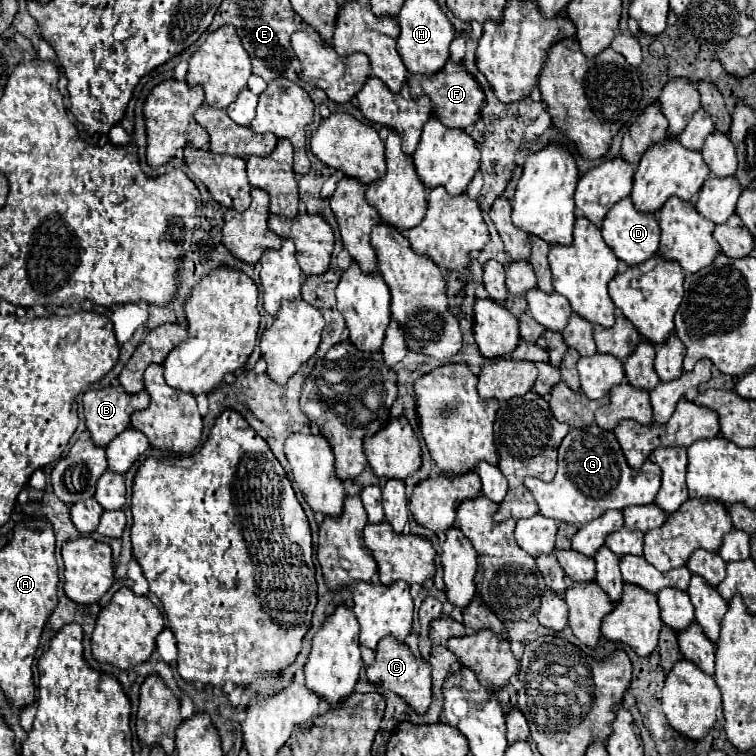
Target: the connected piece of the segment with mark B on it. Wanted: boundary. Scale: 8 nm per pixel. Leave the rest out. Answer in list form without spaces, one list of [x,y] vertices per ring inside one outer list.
[[[105,386],[83,394],[83,412],[87,430],[97,446],[107,446],[119,432],[131,424],[131,414],[149,404],[147,390],[127,394],[121,386]]]

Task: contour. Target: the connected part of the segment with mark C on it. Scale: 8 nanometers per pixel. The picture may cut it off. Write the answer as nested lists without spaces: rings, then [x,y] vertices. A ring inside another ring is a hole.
[[[385,636],[375,650],[375,662],[371,666],[367,666],[367,678],[371,682],[379,682],[385,688],[393,690],[395,694],[403,696],[405,702],[417,710],[417,712],[425,712],[429,708],[431,702],[431,666],[423,656],[415,656],[407,644],[399,642],[393,636]]]

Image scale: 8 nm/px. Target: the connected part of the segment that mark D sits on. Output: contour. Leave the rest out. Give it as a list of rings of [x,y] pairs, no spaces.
[[[627,196],[619,200],[605,216],[601,226],[605,242],[613,248],[615,256],[625,264],[639,264],[651,258],[659,250],[659,222],[653,212],[641,212],[635,208],[633,200]]]

